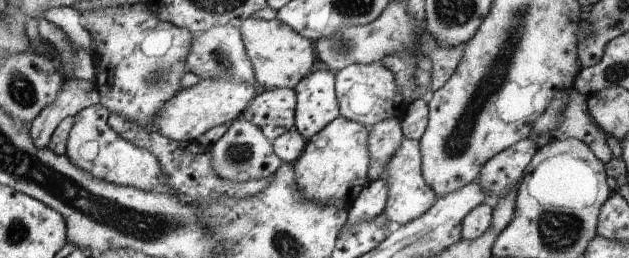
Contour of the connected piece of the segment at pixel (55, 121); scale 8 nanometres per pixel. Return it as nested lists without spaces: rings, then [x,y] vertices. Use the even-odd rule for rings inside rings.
[[[76,77],[66,78],[59,97],[54,103],[48,105],[30,125],[31,137],[36,148],[49,148],[56,129],[68,117],[75,117],[78,113],[84,112],[84,109],[95,104],[101,104],[101,94],[96,81],[88,82]]]

